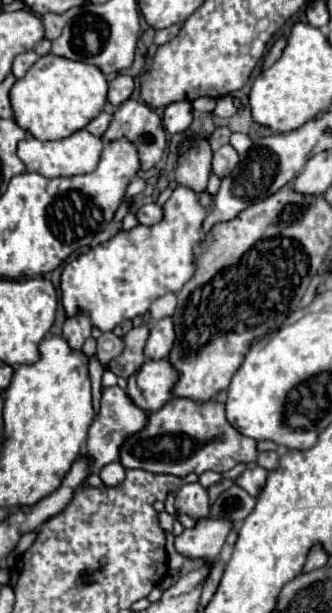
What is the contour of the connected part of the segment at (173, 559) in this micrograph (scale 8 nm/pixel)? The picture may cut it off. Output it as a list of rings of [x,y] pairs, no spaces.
[[[166,532],[165,549],[167,553],[169,573],[171,573],[171,575],[175,575],[175,573],[179,573],[179,569],[183,567],[183,564],[186,560],[184,557],[181,557],[181,555],[179,555],[177,551],[175,551],[174,540],[175,540],[175,536],[173,535],[173,533]]]

